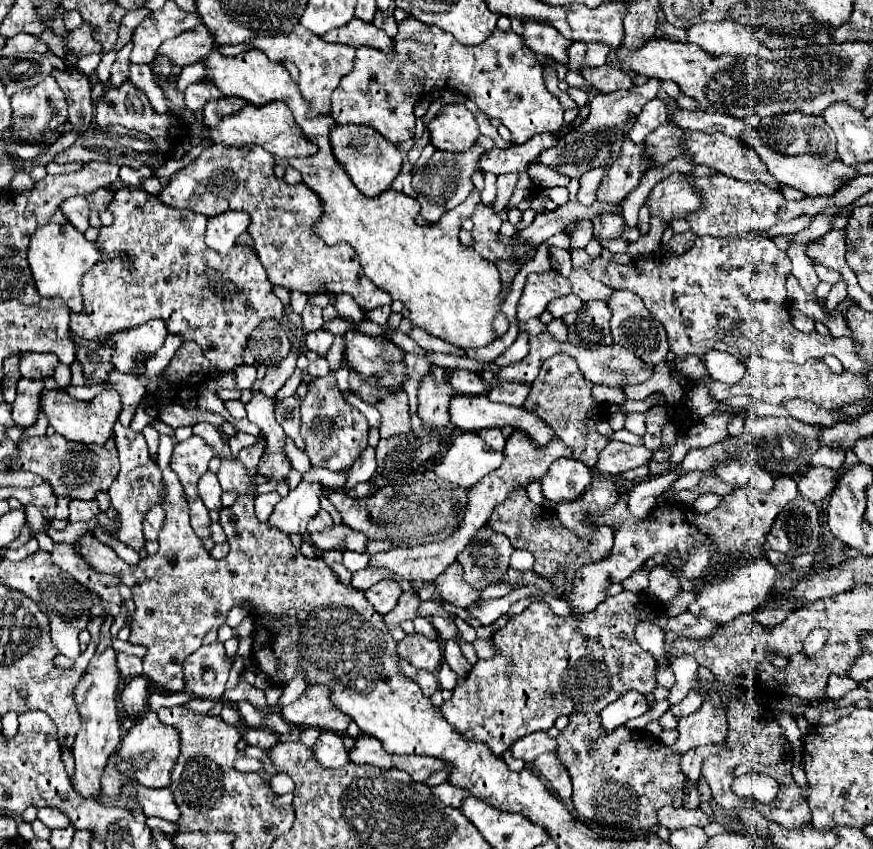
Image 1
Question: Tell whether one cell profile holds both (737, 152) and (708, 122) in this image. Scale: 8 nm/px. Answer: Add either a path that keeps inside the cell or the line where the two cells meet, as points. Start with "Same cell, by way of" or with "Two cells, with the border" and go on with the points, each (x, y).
Two cells, with the border (685, 130), (701, 131), (702, 133), (709, 134), (714, 134), (718, 132), (719, 134), (728, 135), (728, 137), (742, 139)

